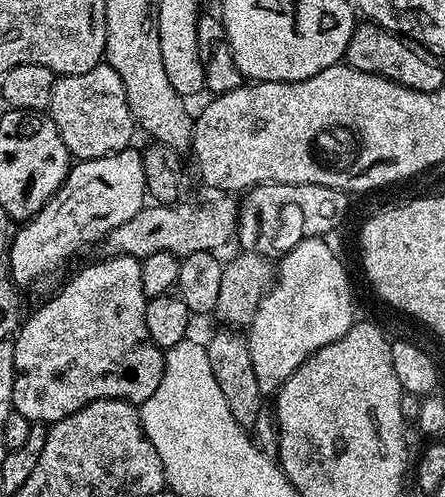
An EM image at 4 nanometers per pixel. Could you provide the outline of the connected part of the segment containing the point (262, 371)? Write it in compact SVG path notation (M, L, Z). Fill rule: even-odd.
M305 236L299 245L284 251L279 256L279 264L277 260L277 275L273 286L263 293L257 310L249 321L245 332L247 345L253 358L253 370L264 389L278 389L314 352L333 341L339 341L355 323L353 292L343 254L331 240L333 239L325 236Z

